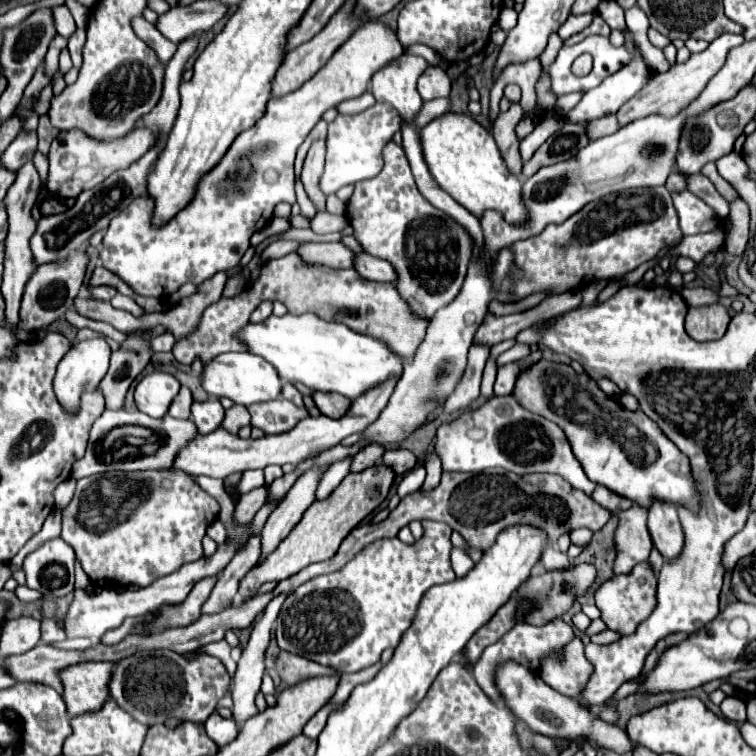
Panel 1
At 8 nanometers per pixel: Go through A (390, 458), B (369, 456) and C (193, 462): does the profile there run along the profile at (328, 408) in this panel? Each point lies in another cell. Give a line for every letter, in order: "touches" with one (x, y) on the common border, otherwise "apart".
A: apart
B: apart
C: touches (340, 416)

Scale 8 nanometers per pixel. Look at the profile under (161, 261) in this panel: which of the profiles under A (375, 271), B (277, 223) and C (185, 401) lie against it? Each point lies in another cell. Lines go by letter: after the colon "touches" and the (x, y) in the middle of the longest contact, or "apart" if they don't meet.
A: apart
B: touches (259, 230)
C: apart

